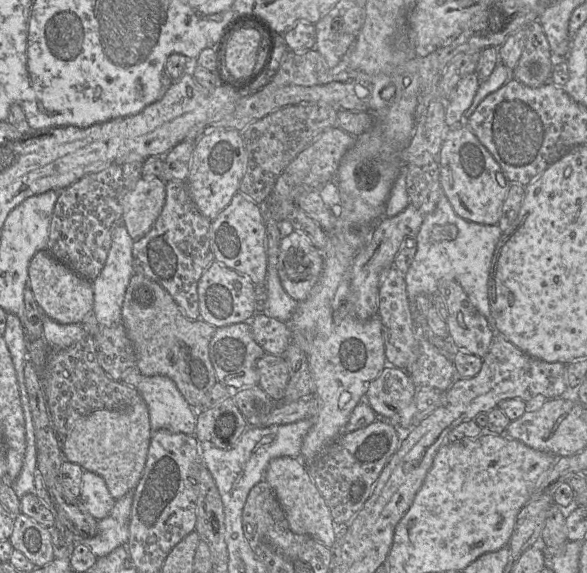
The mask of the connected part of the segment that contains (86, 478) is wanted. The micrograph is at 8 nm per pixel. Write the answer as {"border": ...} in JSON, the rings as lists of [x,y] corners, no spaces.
{"border":[[[84,471],[80,502],[97,521],[106,518],[116,500],[111,496],[104,479],[96,473]]]}

